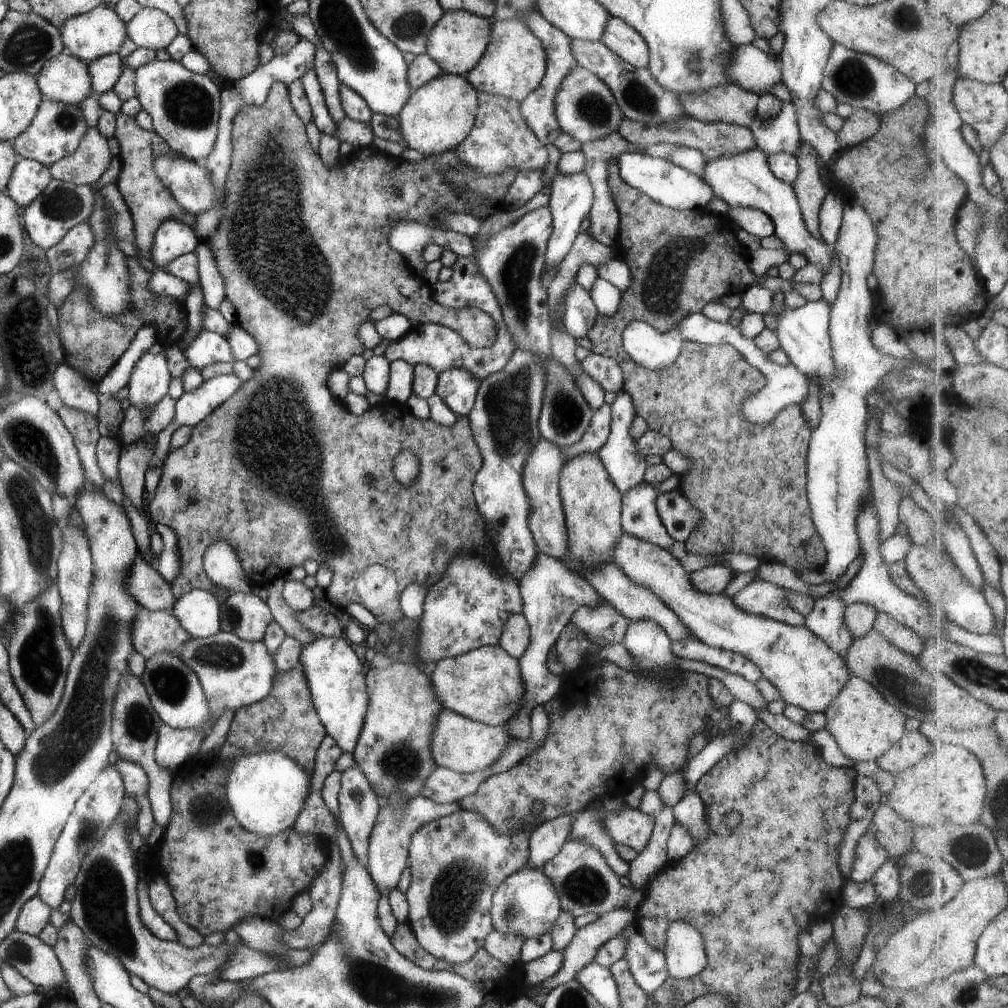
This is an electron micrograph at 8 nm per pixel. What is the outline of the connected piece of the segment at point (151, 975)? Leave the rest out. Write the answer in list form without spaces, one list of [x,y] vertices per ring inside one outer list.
[[[124,793],[117,816],[111,820],[105,834],[95,841],[95,846],[85,852],[79,862],[79,870],[73,879],[75,896],[70,902],[69,917],[80,928],[91,946],[101,952],[109,952],[119,958],[129,974],[138,976],[147,986],[159,992],[177,994],[195,975],[211,975],[227,958],[231,946],[221,942],[219,946],[201,943],[197,948],[185,948],[177,941],[155,938],[139,918],[137,904],[137,860],[129,846],[131,832],[135,830],[139,804],[131,794]]]

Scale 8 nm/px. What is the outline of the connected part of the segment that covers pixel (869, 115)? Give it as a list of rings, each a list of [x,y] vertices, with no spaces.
[[[854,110],[851,116],[843,119],[843,126],[835,132],[839,146],[842,149],[855,146],[873,136],[879,128],[879,116],[867,110]]]

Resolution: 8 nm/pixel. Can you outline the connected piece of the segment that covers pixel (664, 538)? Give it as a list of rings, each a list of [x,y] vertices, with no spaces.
[[[647,482],[629,488],[621,496],[621,530],[629,536],[660,546],[667,552],[673,550],[671,556],[681,560],[687,556],[687,552],[684,552],[663,528],[655,506],[657,495],[654,486]]]

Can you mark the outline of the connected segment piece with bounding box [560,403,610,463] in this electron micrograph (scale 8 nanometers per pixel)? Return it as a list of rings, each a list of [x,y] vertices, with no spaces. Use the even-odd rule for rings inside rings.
[[[603,403],[597,410],[593,411],[587,430],[581,435],[579,442],[571,446],[561,448],[560,454],[562,462],[569,458],[585,452],[597,452],[605,441],[610,431],[610,408]]]

